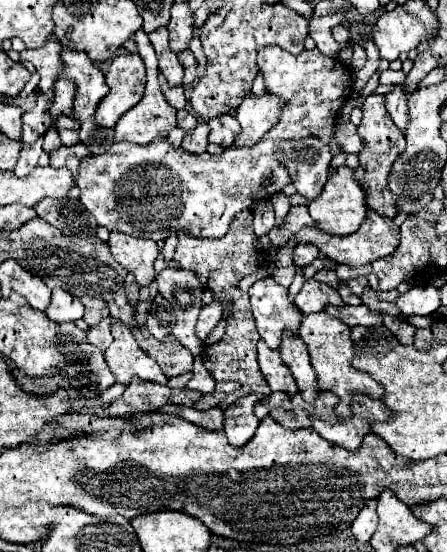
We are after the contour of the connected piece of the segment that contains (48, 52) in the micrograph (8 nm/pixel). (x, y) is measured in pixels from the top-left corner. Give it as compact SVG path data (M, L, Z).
M48 37L44 47L40 47L40 49L24 49L20 53L20 61L30 61L36 67L36 71L40 73L40 77L42 77L40 83L38 83L38 89L49 97L48 112L52 106L53 87L56 77L62 71L60 51L62 51L62 45L58 43L58 39L56 37Z

